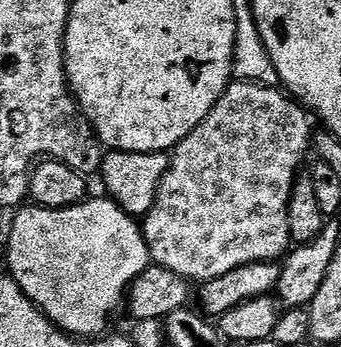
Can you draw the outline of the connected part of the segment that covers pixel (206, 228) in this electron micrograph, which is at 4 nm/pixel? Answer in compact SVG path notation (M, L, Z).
M232 80L231 84L227 86L227 90L221 95L221 99L217 99L213 111L209 111L209 115L205 115L201 124L189 136L181 139L181 143L175 146L170 154L171 162L161 179L157 199L146 217L142 218L141 221L143 237L147 240L152 262L165 267L169 271L177 271L179 275L192 283L212 281L221 275L229 275L229 271L237 271L237 267L245 267L249 263L257 263L258 261L278 262L288 252L289 246L292 244L287 208L295 181L301 176L302 169L299 168L302 167L303 160L307 157L307 149L309 153L313 145L313 128L311 129L310 120L312 121L312 118L309 116L308 110L300 105L296 98L284 92L282 88L258 85L252 81Z

